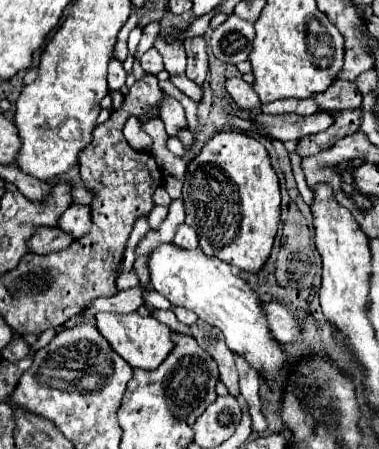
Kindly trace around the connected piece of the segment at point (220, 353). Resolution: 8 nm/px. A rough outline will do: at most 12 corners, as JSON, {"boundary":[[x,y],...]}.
{"boundary":[[206,322],[192,324],[192,336],[218,362],[220,380],[238,396],[234,354],[224,334]]}

